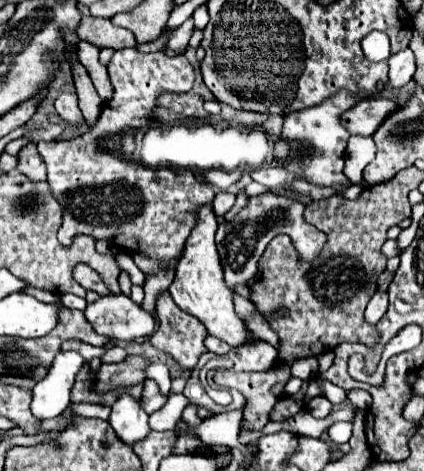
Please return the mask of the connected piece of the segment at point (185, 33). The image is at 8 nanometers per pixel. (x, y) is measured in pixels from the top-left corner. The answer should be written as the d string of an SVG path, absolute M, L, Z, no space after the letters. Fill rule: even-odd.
M189 17L183 25L179 25L177 29L171 29L171 31L167 33L167 43L165 43L165 47L183 53L185 47L187 47L187 43L189 43L189 37L191 37L193 29L194 22L193 19Z

